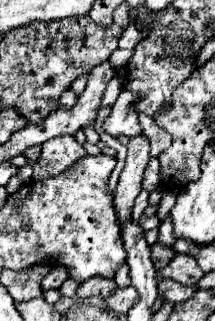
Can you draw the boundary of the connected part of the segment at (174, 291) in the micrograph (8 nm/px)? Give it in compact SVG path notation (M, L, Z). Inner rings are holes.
M162 280L158 284L158 288L160 288L160 292L164 292L166 300L170 300L170 302L180 302L182 300L180 296L186 296L186 294L196 290L196 286L184 286L184 284L178 284L172 280Z

